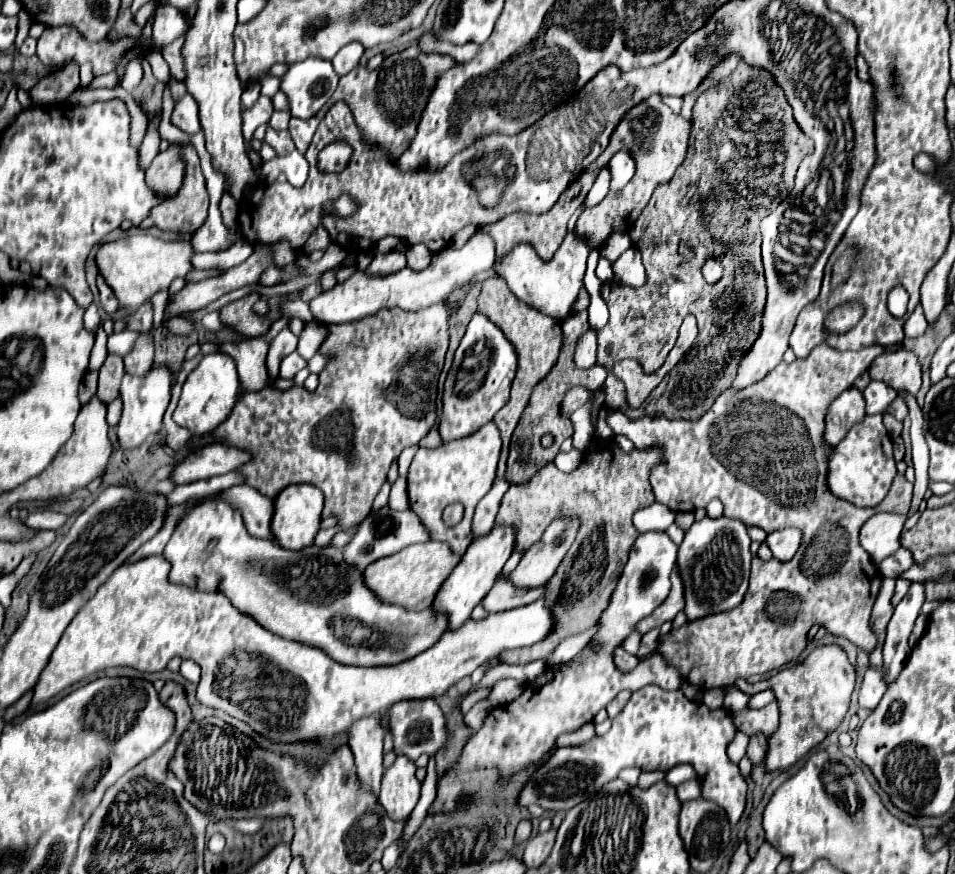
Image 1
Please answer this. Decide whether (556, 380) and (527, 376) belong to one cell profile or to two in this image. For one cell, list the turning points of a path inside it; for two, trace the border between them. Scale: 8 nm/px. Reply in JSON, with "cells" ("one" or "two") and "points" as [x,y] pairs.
{"cells":"two","points":[[509,454],[510,442],[514,430],[524,413],[526,400],[531,398],[536,384],[541,382],[556,365],[562,351],[564,333],[561,321]]}

